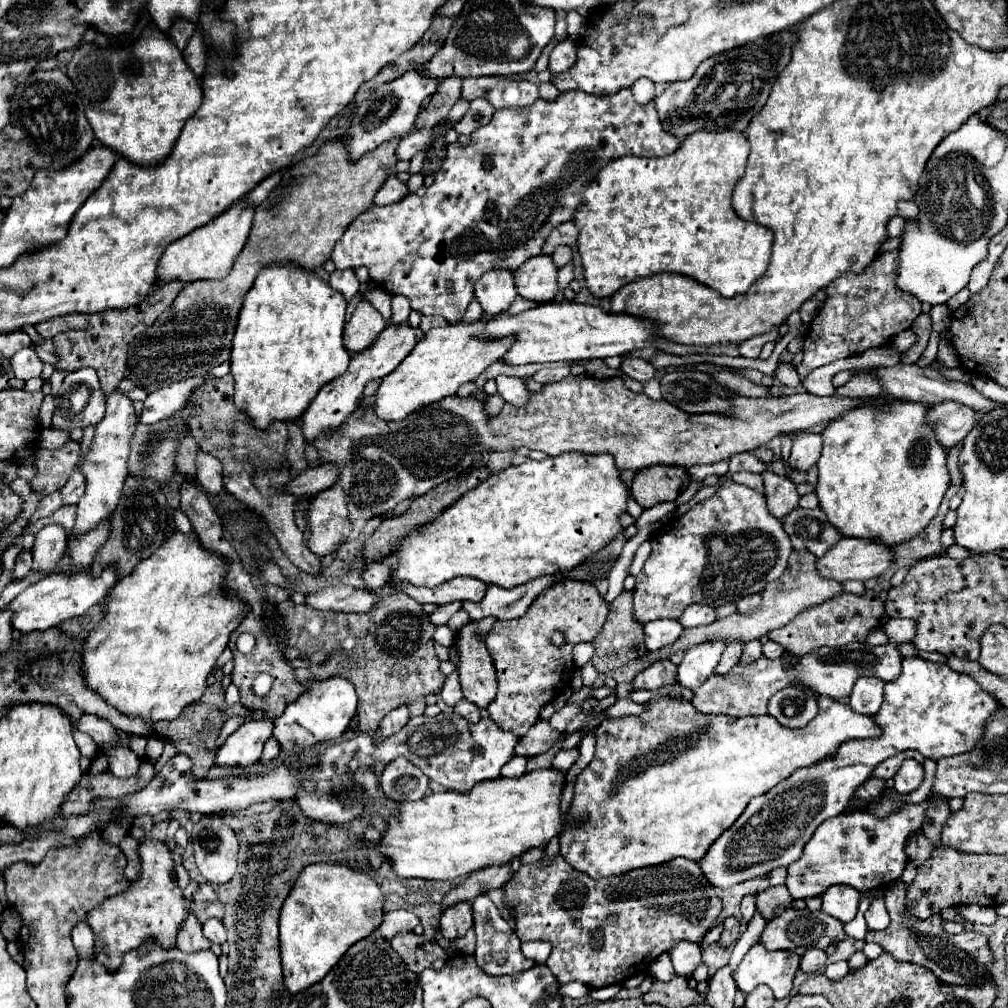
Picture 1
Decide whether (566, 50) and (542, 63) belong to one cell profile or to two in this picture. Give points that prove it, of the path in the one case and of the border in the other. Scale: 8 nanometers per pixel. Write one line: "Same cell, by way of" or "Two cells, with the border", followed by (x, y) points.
Two cells, with the border (548, 70), (548, 66), (550, 64), (550, 54), (552, 53), (552, 50), (554, 50), (554, 48), (562, 40)

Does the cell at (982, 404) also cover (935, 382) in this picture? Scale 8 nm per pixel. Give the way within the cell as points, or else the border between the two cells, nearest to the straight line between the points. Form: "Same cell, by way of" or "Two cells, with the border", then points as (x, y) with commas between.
Same cell, by way of (958, 391)

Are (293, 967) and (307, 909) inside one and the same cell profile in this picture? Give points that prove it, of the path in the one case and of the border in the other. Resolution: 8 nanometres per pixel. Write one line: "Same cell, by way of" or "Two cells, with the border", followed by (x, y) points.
Same cell, by way of (288, 932)

